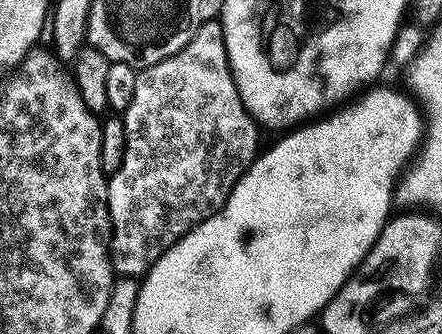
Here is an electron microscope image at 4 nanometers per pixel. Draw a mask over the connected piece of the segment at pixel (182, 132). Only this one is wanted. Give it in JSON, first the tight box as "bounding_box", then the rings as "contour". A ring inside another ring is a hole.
{"bounding_box":[109,42,259,280],"contour":[[[225,42],[187,43],[189,50],[181,52],[181,118],[161,118],[161,122],[129,122],[127,144],[129,158],[123,156],[123,164],[113,175],[117,182],[109,178],[109,220],[111,237],[109,248],[113,269],[118,275],[133,280],[149,273],[165,252],[189,230],[198,226],[202,218],[209,218],[216,210],[221,210],[235,188],[236,182],[249,171],[245,162],[257,159],[259,146],[253,143],[253,134],[259,130],[259,123],[252,116],[245,118],[249,109],[243,104],[239,92],[233,94],[237,87],[232,68],[229,65],[227,52],[221,54]]]}

